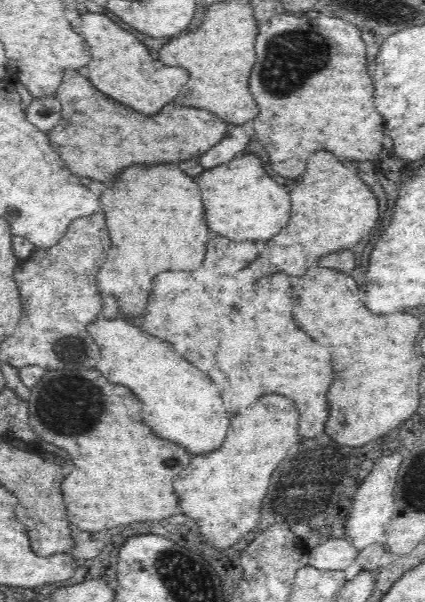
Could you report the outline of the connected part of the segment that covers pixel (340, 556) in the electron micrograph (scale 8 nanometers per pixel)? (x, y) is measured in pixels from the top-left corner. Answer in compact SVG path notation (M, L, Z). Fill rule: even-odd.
M332 538L310 550L308 565L319 570L345 571L353 564L360 552L354 548L349 539Z

